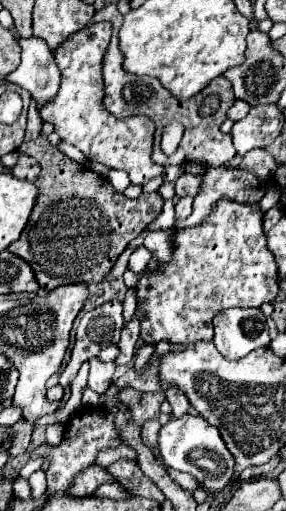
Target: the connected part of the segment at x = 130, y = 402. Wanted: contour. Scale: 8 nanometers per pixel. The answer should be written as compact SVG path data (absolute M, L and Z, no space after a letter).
M121 388L117 394L119 402L129 410L131 422L143 426L147 420L159 420L159 406L165 400L165 390L159 392L139 392L135 388Z

